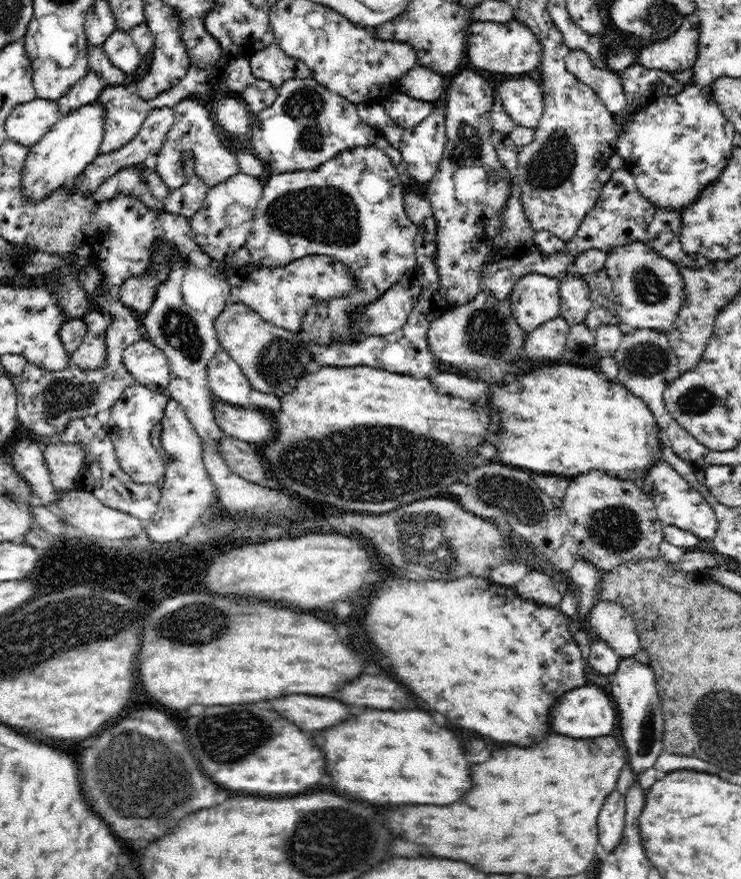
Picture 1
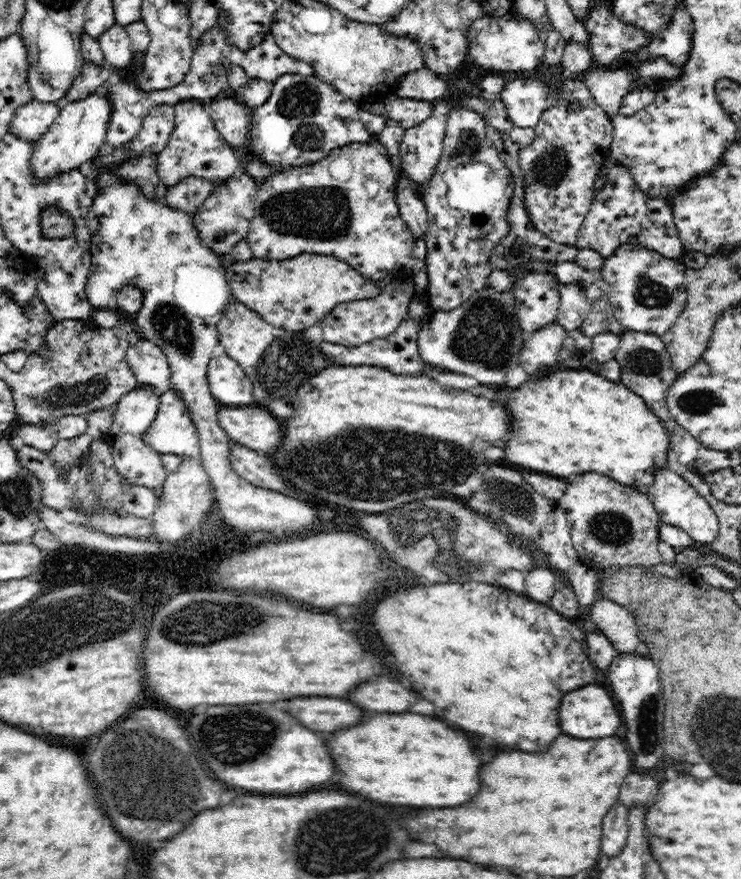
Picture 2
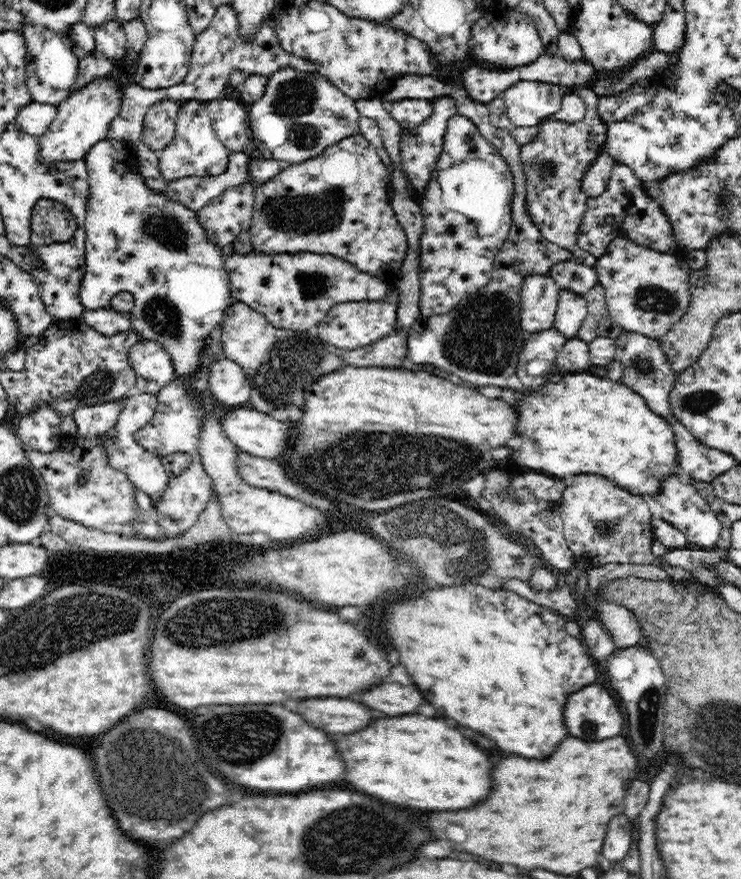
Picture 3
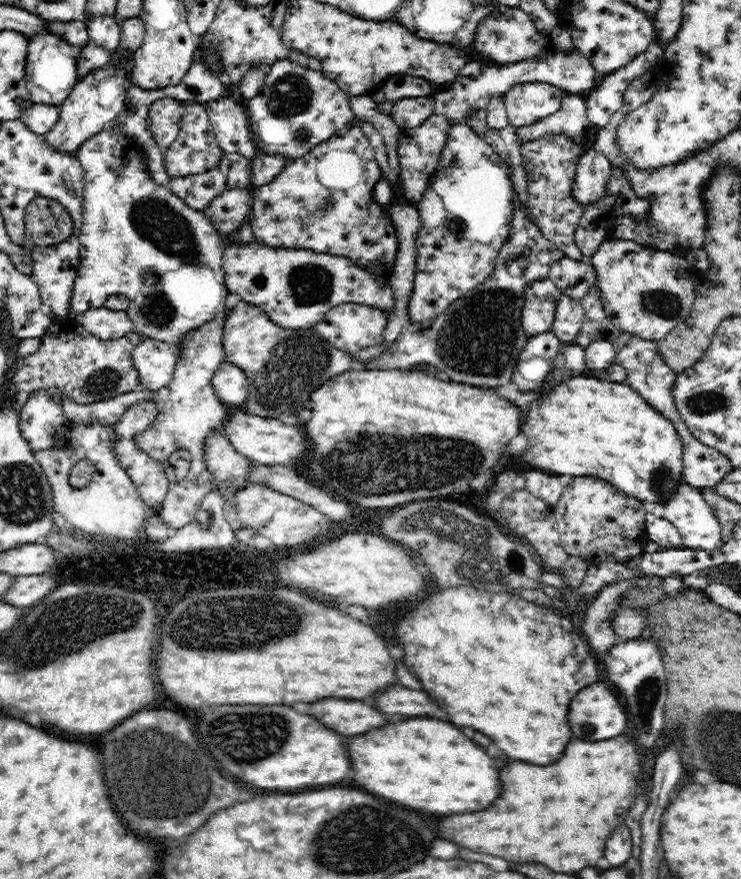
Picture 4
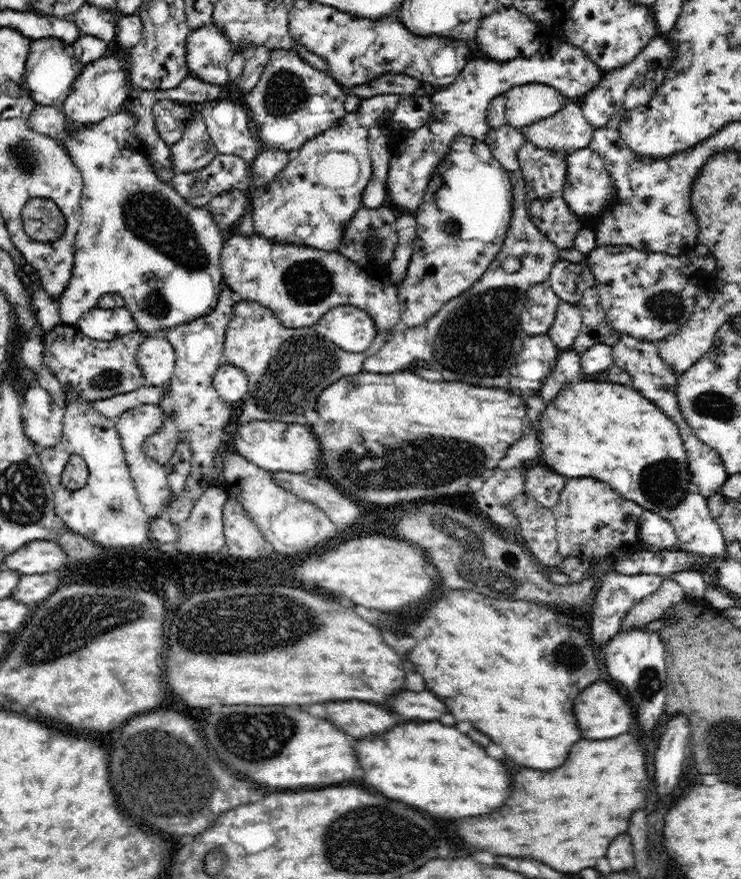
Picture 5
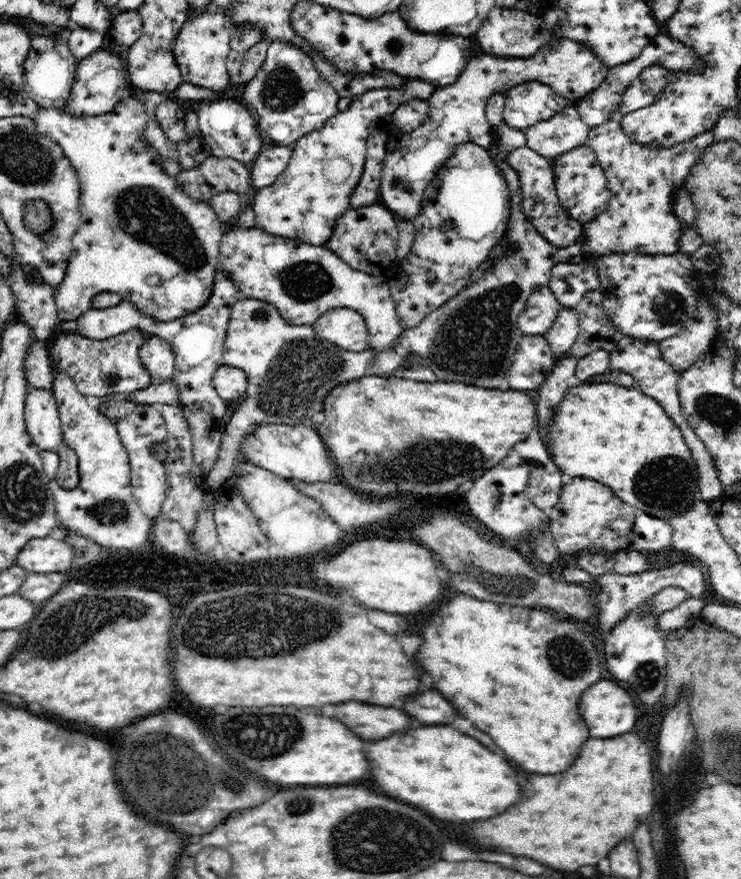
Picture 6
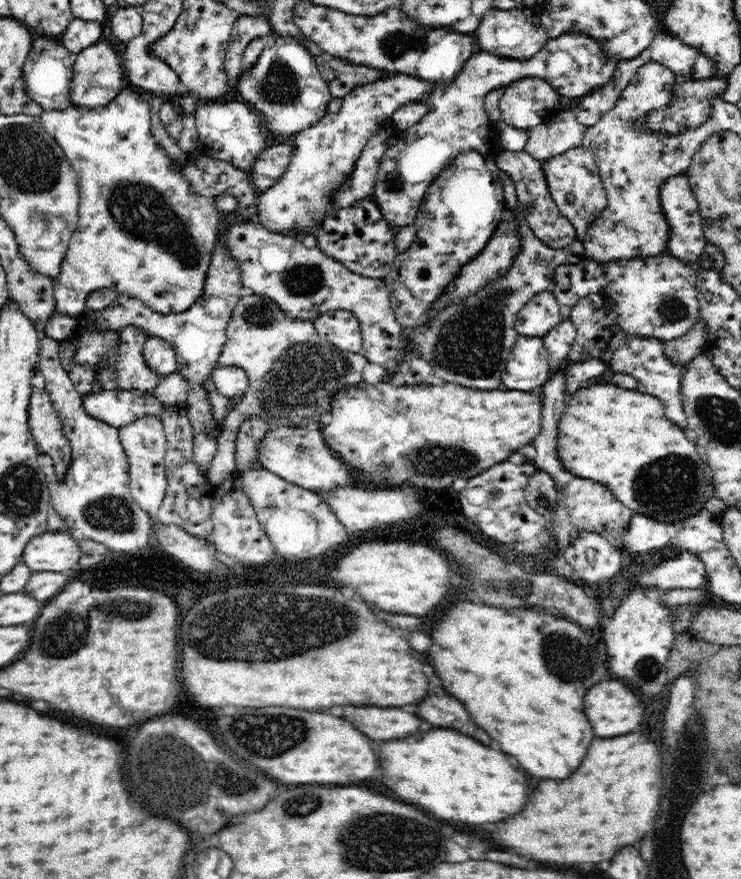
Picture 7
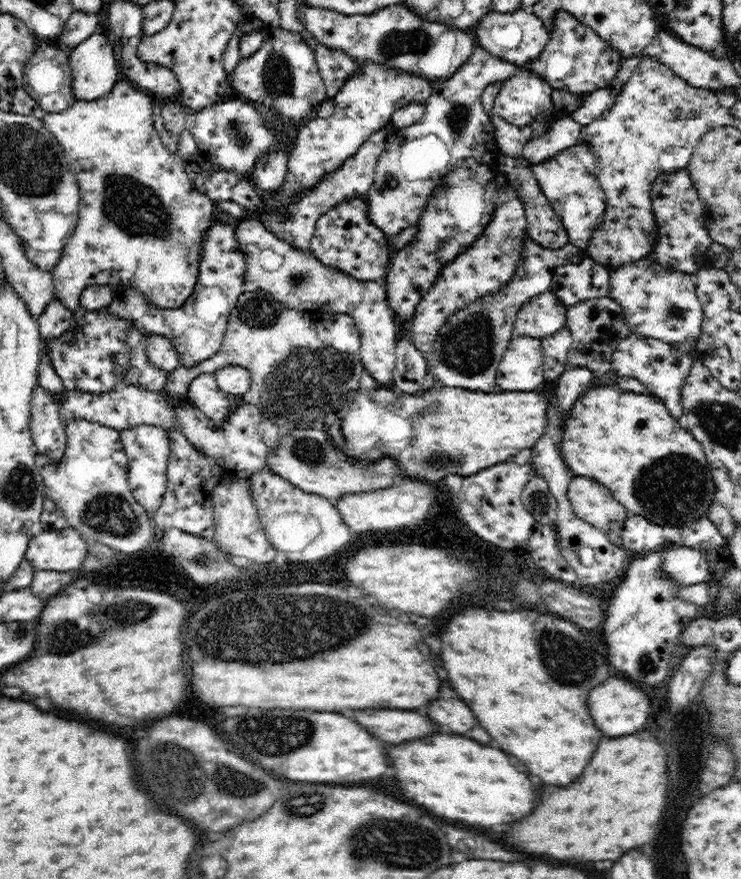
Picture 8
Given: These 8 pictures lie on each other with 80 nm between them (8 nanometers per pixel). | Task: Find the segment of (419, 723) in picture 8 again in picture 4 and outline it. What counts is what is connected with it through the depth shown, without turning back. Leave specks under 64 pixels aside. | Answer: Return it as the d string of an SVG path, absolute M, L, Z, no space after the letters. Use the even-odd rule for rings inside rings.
M322 700L312 704L312 714L328 728L338 734L356 734L376 728L376 724L386 724L386 716L364 702L346 702L346 700Z

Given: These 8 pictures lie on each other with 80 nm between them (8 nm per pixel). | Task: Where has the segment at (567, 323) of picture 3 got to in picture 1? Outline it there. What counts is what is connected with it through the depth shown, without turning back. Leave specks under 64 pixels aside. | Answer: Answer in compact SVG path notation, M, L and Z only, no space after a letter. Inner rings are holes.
M582 275L558 278L561 298L560 316L570 325L580 324L593 305L591 292Z

